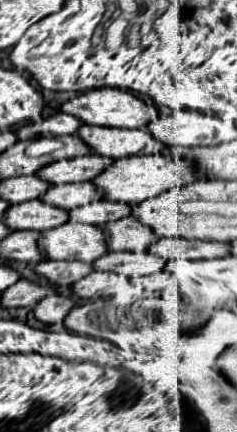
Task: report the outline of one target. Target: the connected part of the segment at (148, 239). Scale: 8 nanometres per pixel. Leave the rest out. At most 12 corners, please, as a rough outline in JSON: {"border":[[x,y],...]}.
{"border":[[128,216],[108,224],[110,252],[144,252],[156,240],[152,228]]}

